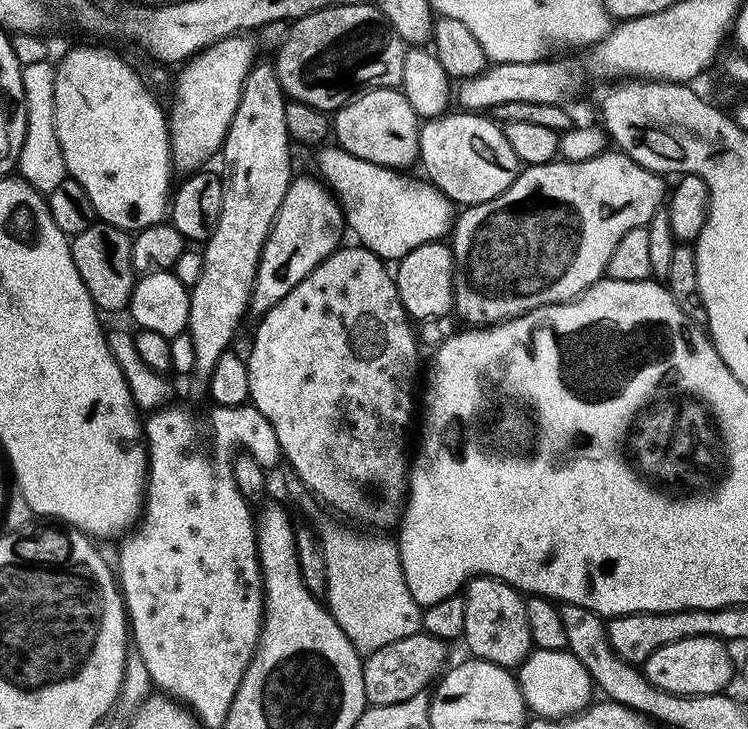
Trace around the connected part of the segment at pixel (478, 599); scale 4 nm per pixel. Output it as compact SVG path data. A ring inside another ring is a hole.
M473 576L471 580L468 581L467 584L464 585L462 589L462 596L465 604L465 626L464 633L462 635L463 642L468 643L468 648L473 657L477 660L485 660L486 662L490 662L491 664L497 664L498 666L502 666L503 668L509 670L519 669L520 665L524 663L525 658L529 656L534 650L534 645L532 642L532 635L530 634L530 618L526 618L526 599L521 593L517 592L516 589L512 588L506 582L502 582L501 580L496 580L492 576Z

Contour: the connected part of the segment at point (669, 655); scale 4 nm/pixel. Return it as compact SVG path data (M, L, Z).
M713 636L682 638L654 650L654 654L650 654L650 658L644 661L642 673L653 687L672 695L702 696L723 693L732 676L732 660L724 648L727 648L725 641L716 640Z

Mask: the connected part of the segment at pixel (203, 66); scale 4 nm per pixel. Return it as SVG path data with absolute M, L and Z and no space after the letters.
M246 34L227 36L203 48L182 67L174 90L172 110L169 109L169 140L173 167L181 172L197 171L212 154L224 145L230 122L241 101L246 74L256 63L256 44Z

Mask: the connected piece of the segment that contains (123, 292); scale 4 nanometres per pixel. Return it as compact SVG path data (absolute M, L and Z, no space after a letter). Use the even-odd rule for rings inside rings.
M94 222L82 234L71 237L74 266L86 282L86 290L101 313L121 312L128 307L132 288L136 285L138 273L132 269L132 236L109 224Z

